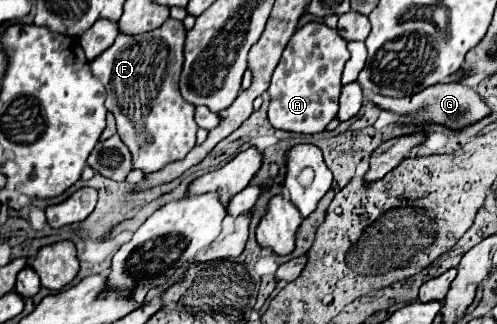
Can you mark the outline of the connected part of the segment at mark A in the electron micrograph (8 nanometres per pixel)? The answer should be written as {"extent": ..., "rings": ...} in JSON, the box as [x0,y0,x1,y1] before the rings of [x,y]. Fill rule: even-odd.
{"extent":[269,23,349,133],"rings":[[[307,23],[301,27],[291,41],[287,43],[281,61],[273,73],[271,85],[269,85],[269,121],[275,129],[291,131],[291,133],[321,133],[329,125],[329,121],[335,119],[335,113],[339,111],[339,89],[341,89],[341,73],[343,65],[349,59],[347,43],[339,37],[337,29],[327,29],[323,23]]]}

